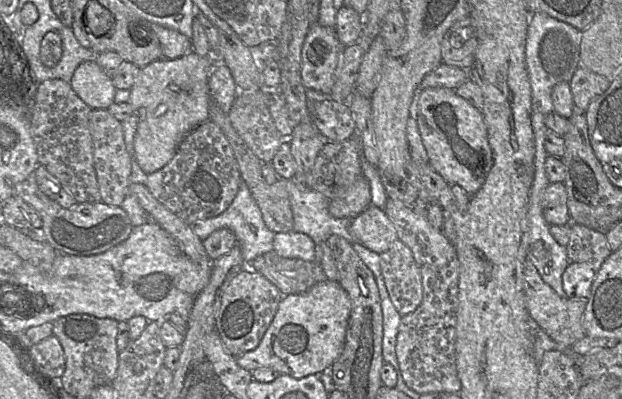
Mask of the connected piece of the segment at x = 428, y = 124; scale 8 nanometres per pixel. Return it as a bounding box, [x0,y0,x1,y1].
[415,87,493,196]

